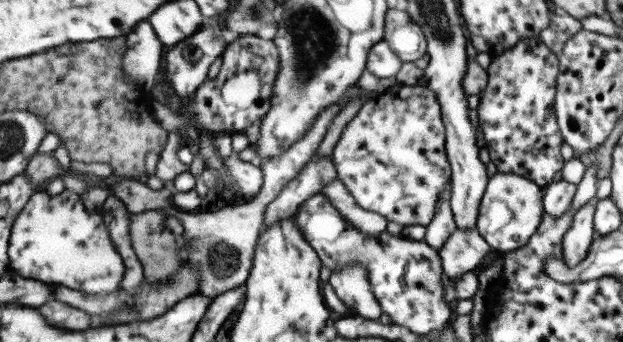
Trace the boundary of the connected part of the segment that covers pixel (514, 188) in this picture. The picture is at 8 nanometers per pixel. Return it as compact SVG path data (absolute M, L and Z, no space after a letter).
M497 172L489 178L488 188L482 198L477 230L496 252L505 254L523 247L542 225L546 213L544 194L543 188L520 174Z

